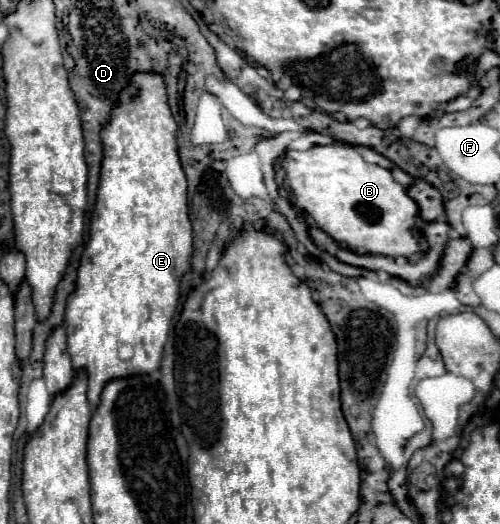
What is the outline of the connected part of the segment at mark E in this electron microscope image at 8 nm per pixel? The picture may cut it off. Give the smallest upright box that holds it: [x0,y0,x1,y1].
[65,72,193,408]

